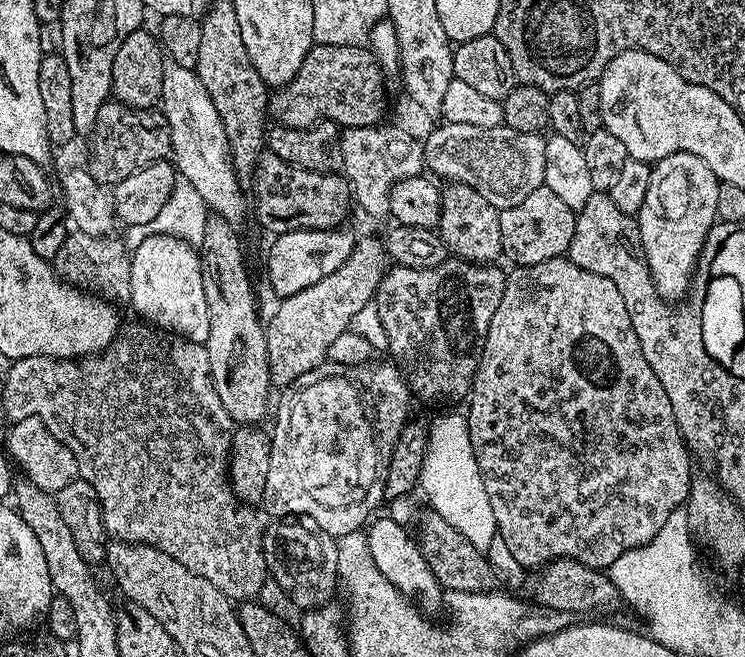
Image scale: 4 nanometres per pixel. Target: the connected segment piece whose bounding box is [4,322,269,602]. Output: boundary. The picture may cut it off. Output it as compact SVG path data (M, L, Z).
M147 322L135 323L129 328L127 325L103 352L94 356L85 356L75 360L56 360L52 356L31 356L11 361L7 365L8 377L4 380L4 412L12 422L39 416L40 421L50 430L50 434L54 434L72 451L80 471L79 479L90 482L90 486L94 486L98 494L98 502L104 519L104 531L109 537L129 544L149 544L155 548L161 548L166 554L170 554L170 558L182 562L182 566L194 570L194 574L218 586L218 590L222 590L222 594L226 594L233 602L243 602L259 597L259 592L264 588L264 580L269 579L264 557L262 523L260 524L255 510L252 509L255 507L238 499L236 493L232 491L232 482L228 479L228 454L232 450L234 422L226 406L222 406L222 398L218 398L218 390L214 388L208 349L205 345L184 340L181 336L173 336L172 333L162 328L153 328Z

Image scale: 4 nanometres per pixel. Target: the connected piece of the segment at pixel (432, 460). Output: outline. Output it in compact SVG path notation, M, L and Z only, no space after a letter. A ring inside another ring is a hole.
M467 415L444 416L431 429L427 429L428 449L424 455L421 477L428 480L428 496L432 499L431 507L454 530L462 534L462 538L470 541L474 547L488 550L498 540L494 510L490 510L490 494L486 494L484 479L474 454L474 446L470 442Z

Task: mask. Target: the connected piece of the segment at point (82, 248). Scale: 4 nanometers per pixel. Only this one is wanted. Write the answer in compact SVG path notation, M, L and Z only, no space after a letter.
M69 231L66 242L62 242L62 250L50 262L56 275L65 284L71 284L101 296L117 306L127 305L132 298L130 290L130 266L132 257L129 249L112 236L95 236L85 232Z

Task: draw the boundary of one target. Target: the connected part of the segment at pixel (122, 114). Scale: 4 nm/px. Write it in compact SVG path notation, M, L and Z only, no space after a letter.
M112 98L98 110L98 118L90 133L92 153L86 167L90 175L105 186L115 186L122 178L130 178L138 170L148 168L160 160L168 160L172 154L170 126L163 111L131 108Z

